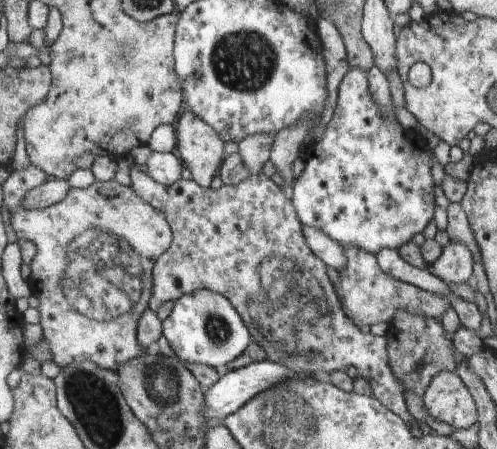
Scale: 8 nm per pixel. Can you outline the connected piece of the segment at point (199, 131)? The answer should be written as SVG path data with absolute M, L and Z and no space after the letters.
M188 109L175 124L178 154L198 186L209 187L224 160L222 138L209 123Z

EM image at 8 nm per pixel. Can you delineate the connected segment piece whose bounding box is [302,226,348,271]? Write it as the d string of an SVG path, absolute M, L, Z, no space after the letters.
M302 226L302 234L305 234L306 244L310 250L322 259L328 266L332 266L334 270L344 270L346 268L346 256L344 256L343 246L334 242L328 234L318 230L318 228L310 228L310 226Z

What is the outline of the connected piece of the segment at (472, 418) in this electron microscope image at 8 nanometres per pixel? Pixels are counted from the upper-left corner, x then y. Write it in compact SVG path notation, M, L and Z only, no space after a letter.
M457 372L436 374L424 394L426 414L457 429L470 429L479 420L477 403Z

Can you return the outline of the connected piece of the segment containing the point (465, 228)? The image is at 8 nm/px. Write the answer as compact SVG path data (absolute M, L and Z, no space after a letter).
M450 203L447 207L448 225L447 232L451 242L462 242L473 252L473 262L481 259L481 250L477 239L470 226L469 217L465 210L462 210L461 203Z

